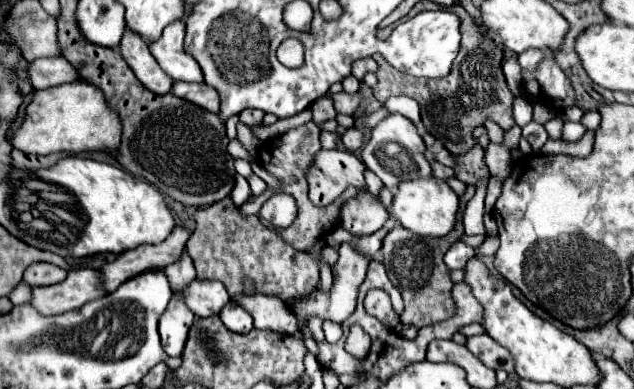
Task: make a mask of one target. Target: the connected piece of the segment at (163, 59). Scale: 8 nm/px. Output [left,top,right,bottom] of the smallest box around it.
[149,22,203,82]

